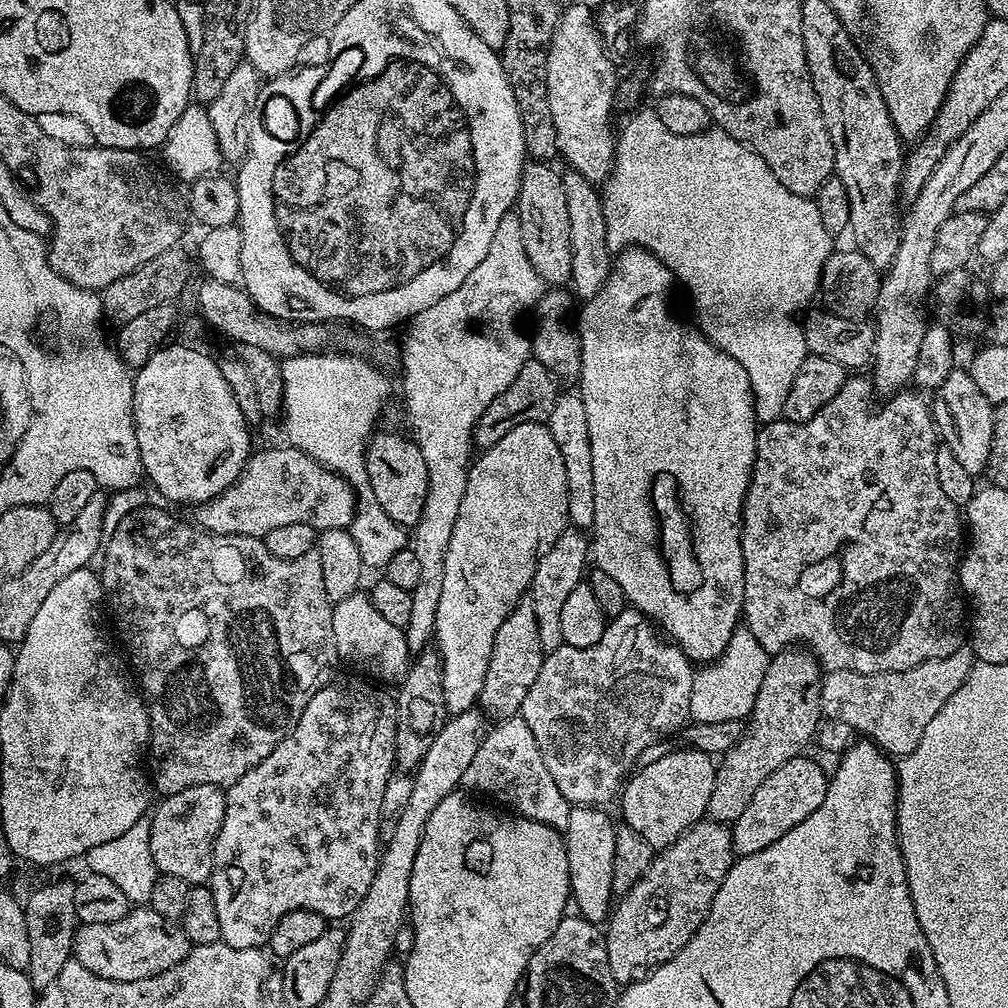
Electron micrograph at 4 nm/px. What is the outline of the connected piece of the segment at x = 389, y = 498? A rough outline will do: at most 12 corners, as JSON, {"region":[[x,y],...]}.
{"region":[[379,432],[364,454],[388,517],[411,530],[426,506],[426,461],[407,435]]}

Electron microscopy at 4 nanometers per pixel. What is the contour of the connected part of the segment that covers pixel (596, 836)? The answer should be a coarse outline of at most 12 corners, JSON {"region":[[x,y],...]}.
{"region":[[572,806],[563,829],[571,903],[603,925],[614,904],[617,825]]}

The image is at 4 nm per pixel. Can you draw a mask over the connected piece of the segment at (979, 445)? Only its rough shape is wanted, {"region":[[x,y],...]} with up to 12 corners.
{"region":[[968,370],[930,396],[943,447],[987,471],[995,409]]}

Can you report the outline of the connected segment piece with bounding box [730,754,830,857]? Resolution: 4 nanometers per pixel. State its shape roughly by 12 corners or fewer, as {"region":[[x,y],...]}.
{"region":[[782,762],[732,821],[732,851],[758,854],[810,818],[830,776]]}

